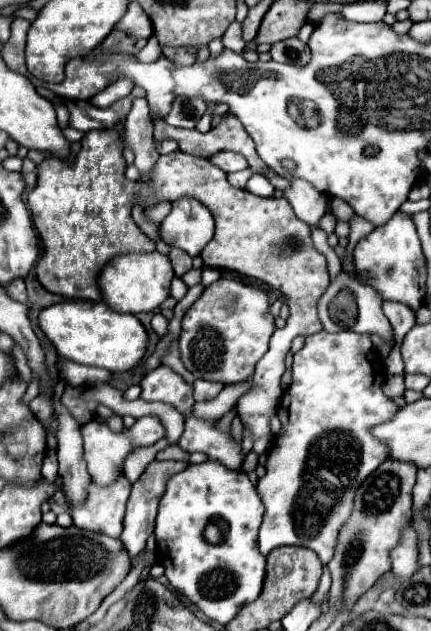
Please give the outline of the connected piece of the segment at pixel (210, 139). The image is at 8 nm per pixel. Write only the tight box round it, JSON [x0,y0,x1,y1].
[155,114,267,174]

